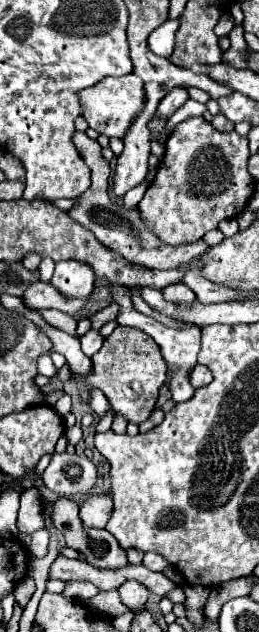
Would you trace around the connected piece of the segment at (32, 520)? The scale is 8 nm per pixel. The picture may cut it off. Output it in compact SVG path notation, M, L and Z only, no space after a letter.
M29 488L21 494L21 508L19 508L19 518L17 518L17 530L21 534L33 534L45 526L41 504L43 500L37 488Z

